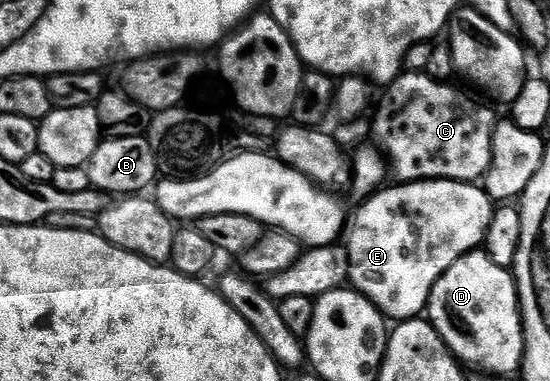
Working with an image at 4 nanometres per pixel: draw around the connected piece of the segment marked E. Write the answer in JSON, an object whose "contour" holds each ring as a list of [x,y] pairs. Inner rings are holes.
{"contour":[[[441,178],[429,180],[427,182],[406,182],[403,184],[392,184],[389,190],[380,188],[371,196],[365,197],[364,202],[356,210],[356,215],[351,215],[350,221],[346,226],[346,245],[348,247],[348,259],[352,264],[352,273],[350,282],[355,289],[367,296],[370,301],[377,306],[389,319],[407,320],[423,315],[428,309],[428,297],[432,294],[434,284],[446,272],[446,268],[450,268],[450,264],[454,264],[462,255],[469,254],[470,251],[477,249],[483,243],[486,232],[490,228],[490,220],[492,219],[492,211],[494,203],[488,197],[487,190],[479,185],[471,182],[447,182]]]}

